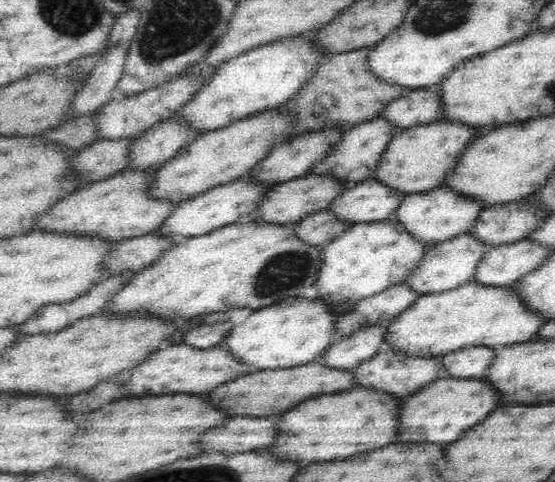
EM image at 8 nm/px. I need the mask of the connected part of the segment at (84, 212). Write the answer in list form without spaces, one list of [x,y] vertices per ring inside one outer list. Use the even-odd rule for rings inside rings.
[[[155,169],[123,170],[109,178],[87,184],[69,198],[65,198],[63,202],[55,204],[51,212],[39,216],[34,230],[65,235],[97,235],[115,244],[123,239],[155,233],[177,205],[147,193],[155,172]]]

